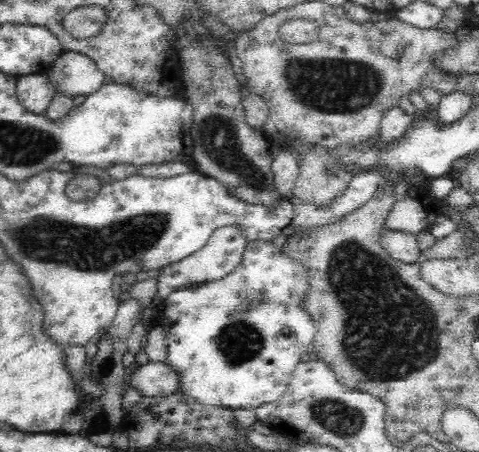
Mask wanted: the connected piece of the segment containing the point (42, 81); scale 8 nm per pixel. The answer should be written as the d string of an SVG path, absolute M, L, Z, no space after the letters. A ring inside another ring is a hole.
M30 73L17 79L18 101L33 113L46 114L46 109L54 97L55 88L46 74Z

